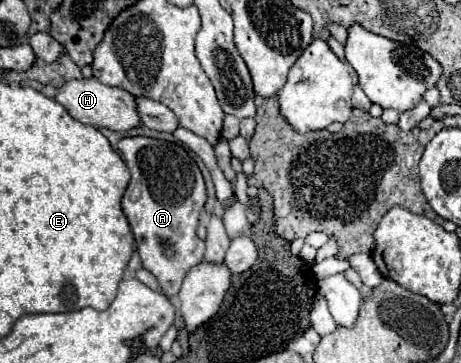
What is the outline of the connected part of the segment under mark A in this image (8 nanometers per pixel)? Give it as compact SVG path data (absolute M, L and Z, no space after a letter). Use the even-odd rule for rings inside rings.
M124 137L118 149L132 173L132 182L122 197L122 209L130 221L138 243L144 269L148 269L160 283L168 297L178 295L186 273L204 261L204 241L198 239L198 217L206 203L206 185L196 161L182 145L150 137ZM134 183L142 183L140 199L132 201L130 191Z

